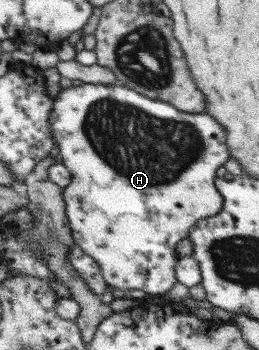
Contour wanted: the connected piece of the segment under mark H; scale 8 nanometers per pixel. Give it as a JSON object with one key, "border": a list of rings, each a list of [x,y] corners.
{"border":[[[84,83],[81,86],[72,86],[62,89],[57,97],[56,109],[52,111],[52,127],[55,130],[57,145],[61,150],[61,156],[68,168],[73,170],[74,179],[72,185],[65,189],[64,195],[67,198],[67,209],[73,228],[73,235],[76,242],[91,254],[101,264],[103,273],[111,287],[121,288],[127,291],[144,290],[150,295],[163,295],[168,292],[177,281],[174,262],[174,244],[188,238],[188,230],[195,227],[195,224],[209,216],[217,215],[223,207],[223,196],[217,190],[218,168],[226,164],[230,158],[229,150],[226,150],[224,130],[222,126],[208,114],[186,114],[176,110],[169,101],[154,100],[132,88],[114,84],[90,84]]]}

